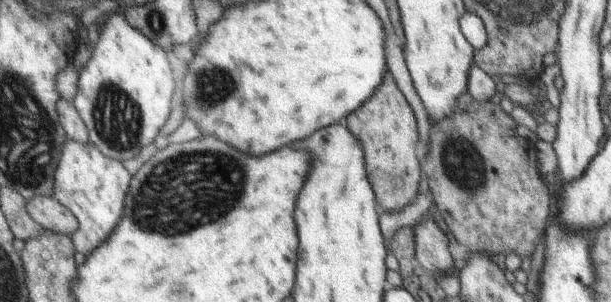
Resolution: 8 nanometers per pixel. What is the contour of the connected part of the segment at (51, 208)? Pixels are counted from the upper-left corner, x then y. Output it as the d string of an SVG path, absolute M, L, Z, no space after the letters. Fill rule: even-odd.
M55 196L37 198L29 203L32 218L48 231L71 235L79 226L75 214Z

